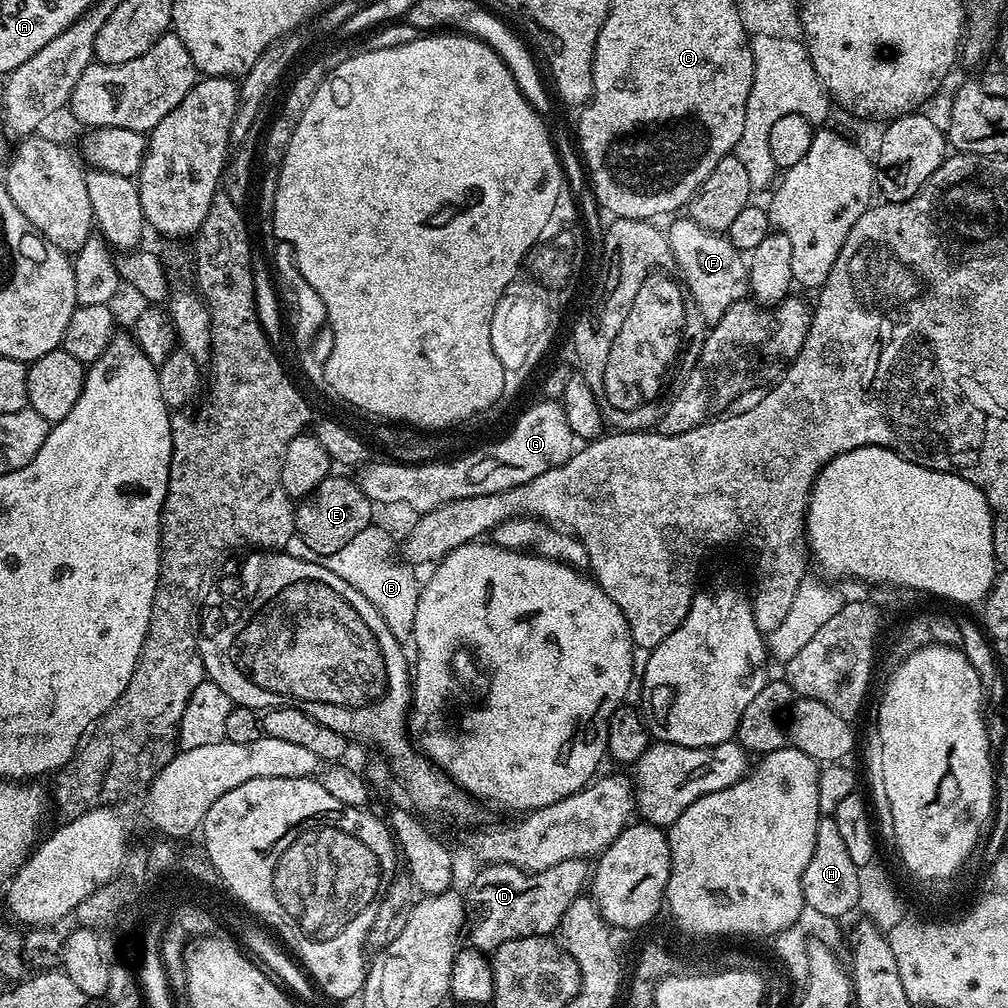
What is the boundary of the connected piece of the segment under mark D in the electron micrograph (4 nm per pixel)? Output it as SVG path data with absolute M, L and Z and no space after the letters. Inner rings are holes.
M570 858L566 862L558 862L556 866L550 866L541 872L524 872L520 868L515 868L509 864L490 864L485 863L484 869L477 874L472 880L472 900L470 896L470 904L476 907L476 912L480 917L476 920L476 925L472 928L471 947L477 948L479 952L491 954L496 951L498 946L502 946L502 942L510 942L510 938L530 938L531 936L552 936L559 929L562 918L566 914L566 910L570 910L570 900L575 900L577 896L585 891L586 885L590 880L590 864L587 859L579 860L578 858Z

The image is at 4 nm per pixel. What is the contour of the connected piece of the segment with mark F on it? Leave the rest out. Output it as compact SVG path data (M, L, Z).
M691 218L683 219L674 221L666 228L674 268L682 277L683 287L691 303L692 300L696 303L697 310L708 322L715 322L722 318L722 314L726 314L726 310L730 310L730 306L734 306L734 302L749 295L749 261L745 253L736 248L727 235L703 228Z

